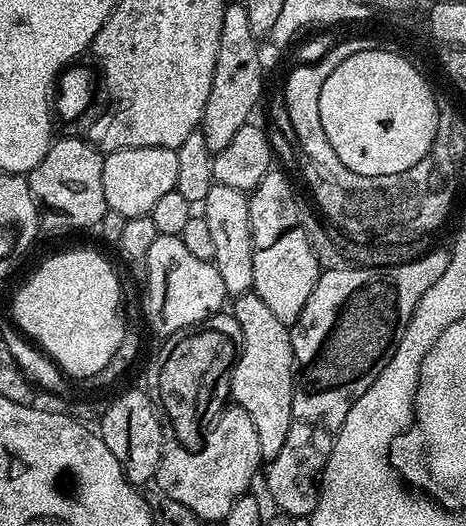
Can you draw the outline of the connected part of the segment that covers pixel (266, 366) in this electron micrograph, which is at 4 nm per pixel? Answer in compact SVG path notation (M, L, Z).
M255 292L240 293L234 298L233 315L241 323L243 347L239 359L231 371L230 400L240 405L253 419L257 431L257 447L260 458L271 462L281 451L289 435L289 423L293 419L293 391L295 390L295 356L291 346L291 330L269 311L265 299Z

